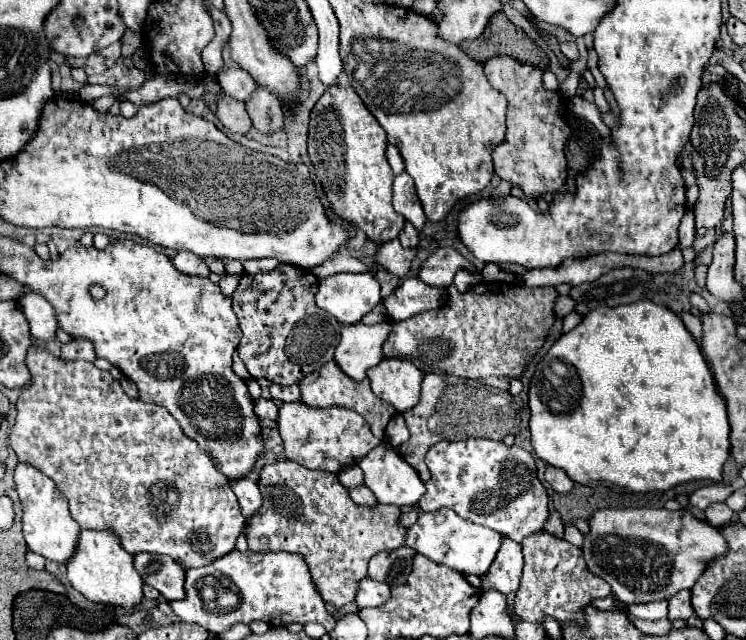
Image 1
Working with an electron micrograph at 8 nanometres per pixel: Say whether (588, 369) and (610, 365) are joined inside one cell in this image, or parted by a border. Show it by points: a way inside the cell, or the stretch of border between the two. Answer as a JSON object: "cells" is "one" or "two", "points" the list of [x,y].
{"cells":"one","points":[[599,370]]}

